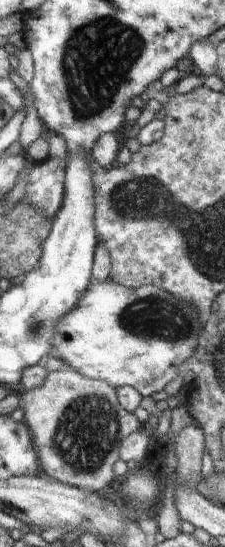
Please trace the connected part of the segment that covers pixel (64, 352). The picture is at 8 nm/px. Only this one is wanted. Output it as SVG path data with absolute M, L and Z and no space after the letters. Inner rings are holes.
M96 279L75 310L54 326L53 355L82 376L103 380L115 388L132 386L142 397L164 390L190 358L205 322L188 302L153 284L131 289L112 280Z

